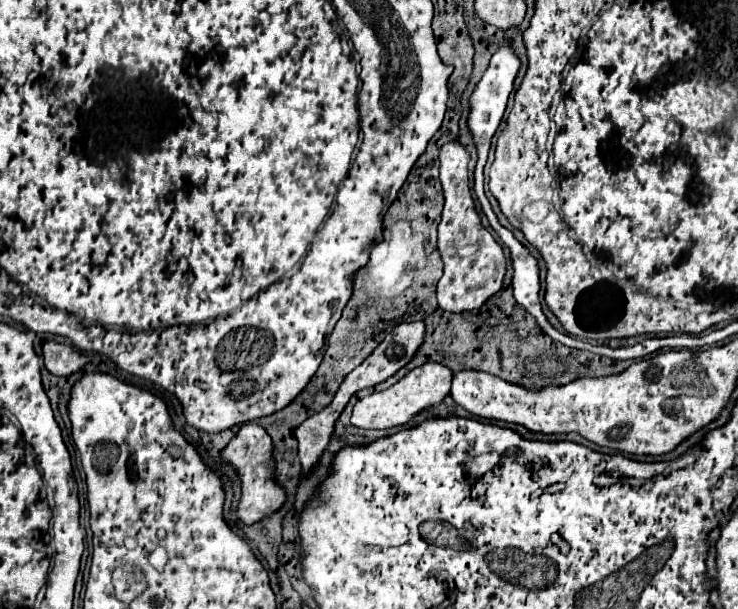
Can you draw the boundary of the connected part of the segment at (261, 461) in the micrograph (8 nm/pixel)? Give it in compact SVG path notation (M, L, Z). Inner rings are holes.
M245 423L237 431L237 435L227 443L227 447L221 451L221 459L231 463L239 475L241 499L237 505L237 519L241 519L247 525L259 521L267 513L277 511L285 501L285 493L273 481L271 449L273 449L271 437L267 435L267 431L263 427L255 425L255 423Z

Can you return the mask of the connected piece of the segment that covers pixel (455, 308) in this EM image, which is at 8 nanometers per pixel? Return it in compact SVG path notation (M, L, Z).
M449 141L439 149L439 181L443 185L445 207L439 223L439 253L443 257L445 269L443 277L437 283L437 301L441 309L461 313L479 309L493 293L497 293L503 285L505 277L505 257L501 245L493 239L493 235L481 225L481 219L475 211L469 181L467 181L467 163L469 157L465 149L457 141Z

